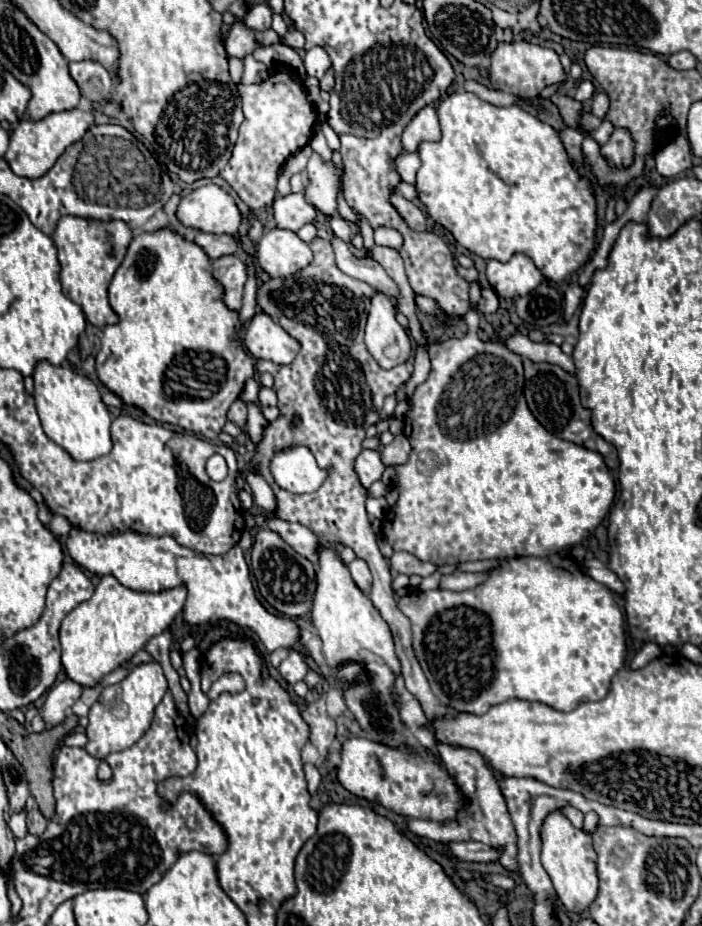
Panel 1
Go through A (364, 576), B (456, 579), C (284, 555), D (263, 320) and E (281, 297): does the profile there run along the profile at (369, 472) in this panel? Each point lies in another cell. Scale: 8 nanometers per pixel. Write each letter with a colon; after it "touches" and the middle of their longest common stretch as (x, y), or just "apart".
A: apart
B: apart
C: apart
D: apart
E: touches (357, 472)

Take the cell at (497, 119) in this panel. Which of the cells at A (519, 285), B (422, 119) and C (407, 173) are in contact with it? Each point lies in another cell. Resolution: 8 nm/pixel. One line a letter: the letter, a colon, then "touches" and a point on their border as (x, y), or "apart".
A: touches (523, 255)
B: touches (440, 131)
C: touches (419, 168)

